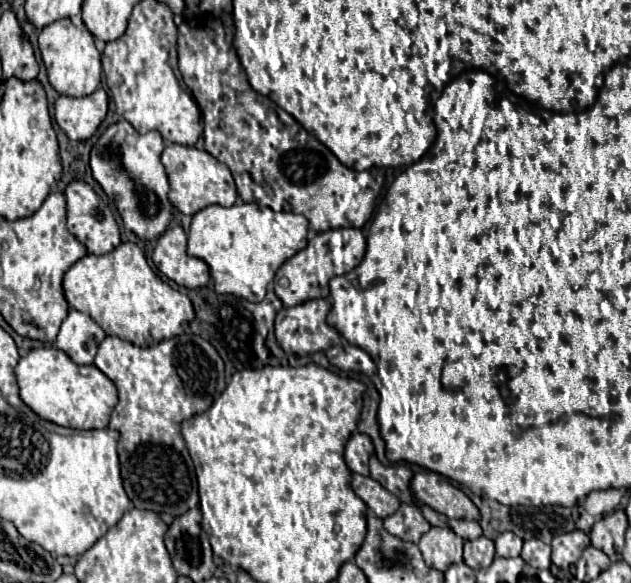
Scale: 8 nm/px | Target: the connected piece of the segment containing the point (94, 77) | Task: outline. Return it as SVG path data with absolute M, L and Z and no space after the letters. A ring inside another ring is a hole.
M56 20L48 24L40 32L40 54L44 60L44 66L48 70L48 78L52 88L58 94L66 96L88 96L100 86L102 78L102 64L100 64L100 52L94 46L94 38L86 28L76 28L70 20Z

